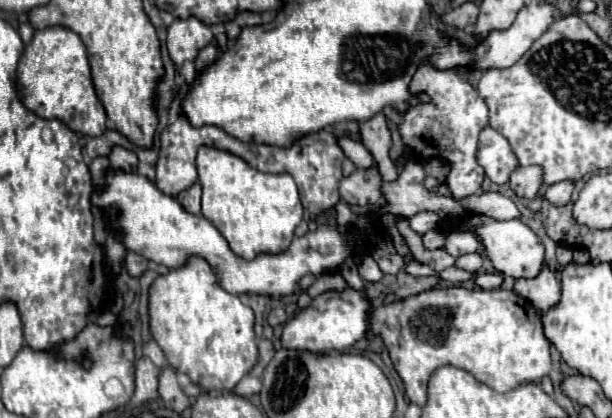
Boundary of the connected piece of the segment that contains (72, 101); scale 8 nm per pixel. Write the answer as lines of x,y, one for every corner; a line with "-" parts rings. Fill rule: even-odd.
68,28
36,30
18,64
18,92
24,106
40,118
60,120
82,136
100,136
106,130
106,112
92,86
86,46

